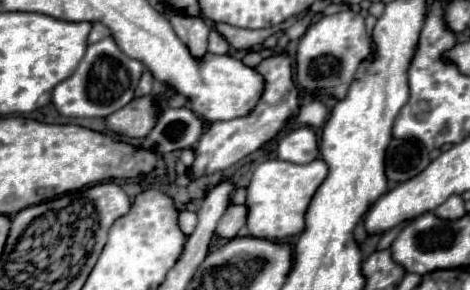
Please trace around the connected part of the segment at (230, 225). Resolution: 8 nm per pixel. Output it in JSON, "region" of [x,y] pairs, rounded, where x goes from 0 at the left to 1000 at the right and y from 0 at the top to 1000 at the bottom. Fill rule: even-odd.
{"region":[[[502,707],[502,714],[485,714],[481,734],[472,741],[464,783],[460,783],[460,817],[468,824],[494,824],[506,810],[506,797],[519,783],[523,769],[523,714],[519,707]]]}

